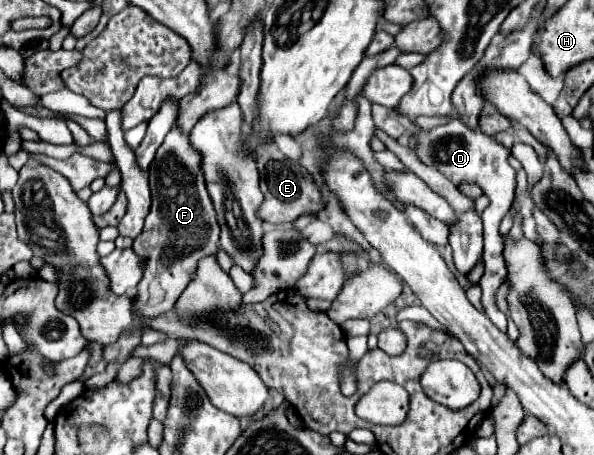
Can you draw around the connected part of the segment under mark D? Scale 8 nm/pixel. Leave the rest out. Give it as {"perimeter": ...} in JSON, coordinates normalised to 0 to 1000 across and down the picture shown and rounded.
{"perimeter":[[[761,262],[758,270],[727,279],[721,288],[704,284],[697,292],[697,305],[700,305],[697,336],[714,363],[737,371],[764,407],[778,407],[778,402],[805,407],[811,415],[811,424],[825,437],[825,451],[811,468],[811,486],[815,486],[815,560],[811,560],[811,569],[815,569],[815,587],[818,587],[818,596],[808,613],[811,675],[815,675],[815,688],[825,697],[828,710],[835,710],[838,723],[852,723],[852,692],[835,675],[832,648],[855,609],[852,574],[845,565],[848,530],[845,530],[845,516],[838,512],[838,495],[848,481],[848,473],[859,464],[865,411],[869,411],[869,376],[855,363],[859,332],[852,323],[845,323],[842,314],[835,314],[828,301],[815,297],[808,284],[788,284],[774,262]]]}

